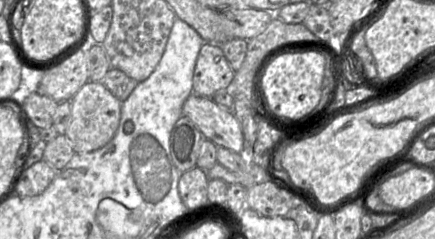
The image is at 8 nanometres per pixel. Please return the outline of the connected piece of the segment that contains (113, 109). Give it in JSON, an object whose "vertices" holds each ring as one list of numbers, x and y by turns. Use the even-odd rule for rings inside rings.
{"vertices":[[88,81,70,100,71,116,65,131,75,153,92,152,105,146,115,135,121,117,122,102,101,82]]}

